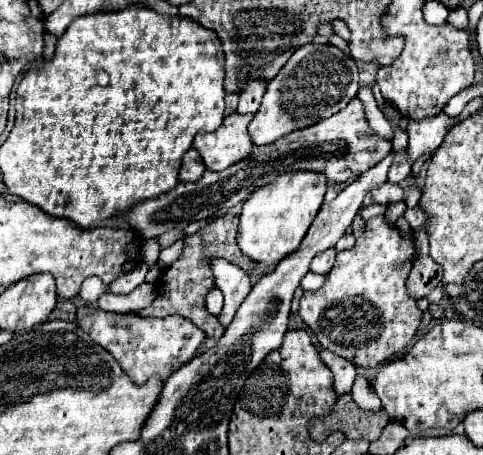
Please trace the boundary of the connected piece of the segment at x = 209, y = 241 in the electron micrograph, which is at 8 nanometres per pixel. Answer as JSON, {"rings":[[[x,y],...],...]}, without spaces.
{"rings":[[[225,214],[225,216],[219,216],[217,220],[209,222],[205,228],[195,232],[193,236],[185,236],[185,250],[183,250],[181,258],[165,270],[165,278],[161,278],[161,282],[159,282],[159,296],[155,298],[155,302],[151,306],[147,306],[145,310],[139,310],[141,316],[179,314],[179,316],[189,318],[195,326],[199,326],[207,334],[207,342],[205,342],[205,346],[201,346],[201,350],[197,354],[213,348],[225,332],[225,330],[221,330],[221,324],[217,322],[217,318],[213,314],[209,314],[205,308],[205,294],[211,286],[215,286],[211,270],[209,270],[209,266],[205,266],[205,258],[215,258],[215,256],[225,258],[225,260],[245,268],[247,272],[253,268],[253,262],[249,262],[249,258],[245,258],[245,254],[237,246],[237,240],[235,240],[237,224],[239,224],[239,218],[235,214]]]}

